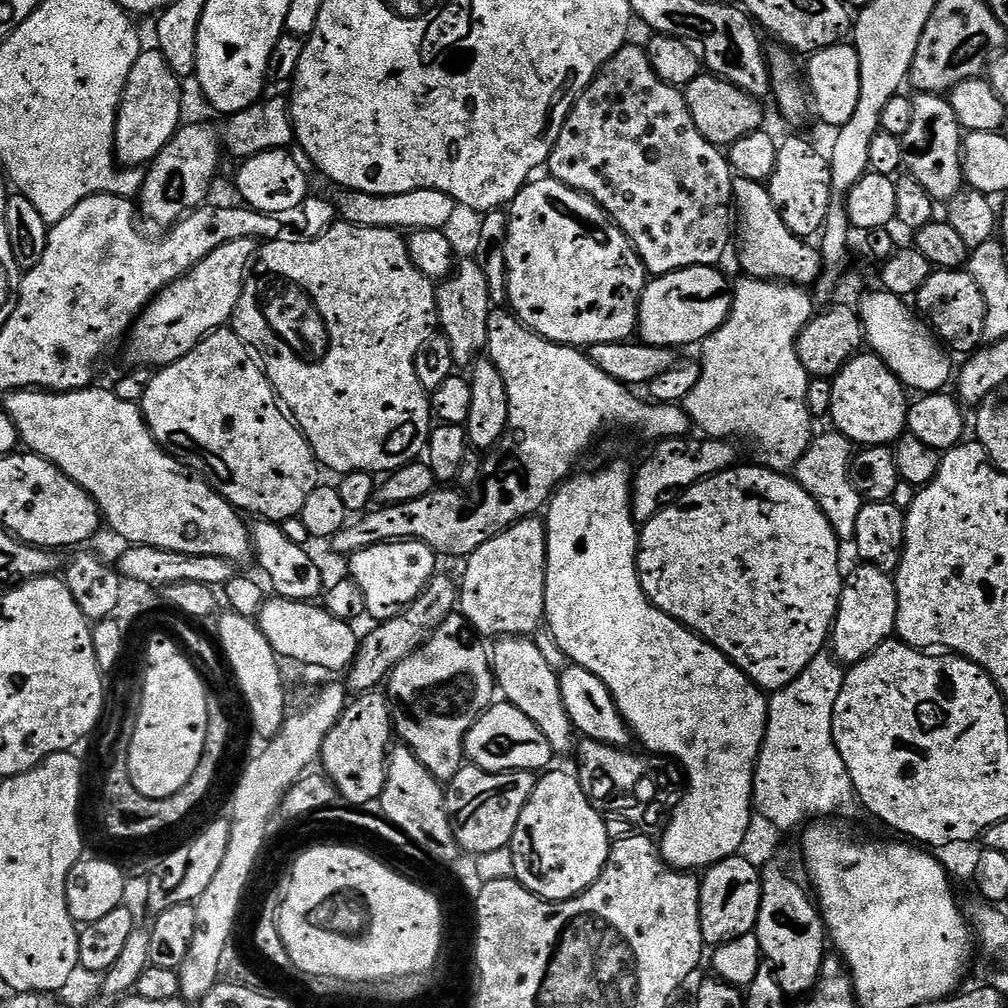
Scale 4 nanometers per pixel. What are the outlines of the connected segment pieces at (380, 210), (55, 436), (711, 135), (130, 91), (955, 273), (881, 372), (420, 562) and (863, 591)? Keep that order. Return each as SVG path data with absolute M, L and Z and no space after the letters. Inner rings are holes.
M419 188L418 190L414 190L413 192L407 192L406 194L398 194L397 196L375 196L374 194L366 194L365 192L353 192L351 190L340 190L337 191L337 196L334 196L334 208L338 213L339 219L346 224L353 224L354 226L358 226L359 228L395 228L397 230L405 230L404 228L408 228L407 230L415 230L418 228L438 228L441 230L447 229L449 226L448 223L452 220L452 215L458 211L458 205L454 198L450 198L450 194L446 194L445 192L439 192L438 190L434 190L433 188Z
M89 386L76 392L46 392L25 390L10 392L3 397L2 408L20 435L20 444L31 455L48 460L66 478L73 480L100 506L103 523L108 524L129 545L145 544L151 548L174 550L182 554L210 554L233 562L253 555L253 540L249 525L244 525L241 513L233 508L203 476L193 474L187 463L168 455L152 436L144 413L136 404L118 398L115 391Z
M698 75L683 89L683 94L694 118L694 126L712 144L730 146L738 138L751 132L759 132L765 127L764 108L760 105L763 103L728 80L721 80L719 76Z
M159 50L151 51L141 51L138 62L134 62L134 70L130 70L130 78L126 78L116 119L116 158L121 165L130 168L151 164L156 155L174 139L182 127L180 115L184 112L184 96L180 93L181 77L176 76L174 70L170 70L170 62L166 62L166 58Z
M954 268L933 270L930 278L926 278L916 291L914 304L919 315L953 353L971 354L985 343L986 298L968 271Z
M858 354L832 380L832 410L835 431L856 446L891 445L905 435L908 426L909 393L899 378L875 354Z
M389 540L387 544L375 544L351 553L348 561L350 579L358 586L358 590L362 590L362 598L366 598L367 615L373 616L373 621L376 622L393 620L395 616L401 615L405 608L409 608L423 594L432 577L437 575L436 560L438 561L436 551L420 540Z
M861 563L859 567L847 573L830 637L831 655L845 666L865 660L874 650L878 650L878 646L893 639L896 630L898 594L895 579L883 568L872 564Z

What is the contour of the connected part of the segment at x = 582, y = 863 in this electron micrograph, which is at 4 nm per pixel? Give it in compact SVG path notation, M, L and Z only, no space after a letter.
M548 770L543 773L537 779L534 790L530 794L530 798L526 802L526 806L522 810L522 814L518 818L518 826L514 826L514 834L512 835L511 849L514 854L514 870L516 871L515 879L519 880L525 888L536 896L540 896L544 900L569 900L570 897L578 895L580 892L585 892L588 887L593 884L595 880L600 877L602 870L606 866L608 861L608 849L610 847L610 841L606 834L606 826L604 825L604 816L601 810L595 803L589 800L586 793L583 792L583 788L580 785L577 777L571 772L552 772Z

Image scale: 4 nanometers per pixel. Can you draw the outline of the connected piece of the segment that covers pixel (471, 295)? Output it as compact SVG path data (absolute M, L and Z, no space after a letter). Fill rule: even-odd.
M461 259L452 272L439 281L436 290L436 310L438 328L449 343L453 352L453 362L460 370L471 369L474 361L481 359L488 346L488 323L494 305L490 298L490 290L486 286L486 274L482 274L479 260Z

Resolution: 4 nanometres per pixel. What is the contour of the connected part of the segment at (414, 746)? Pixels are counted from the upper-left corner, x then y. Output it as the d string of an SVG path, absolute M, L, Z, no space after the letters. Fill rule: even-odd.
M453 614L416 652L392 669L386 695L394 705L394 732L441 782L453 780L465 763L464 739L498 696L489 649L465 616Z

